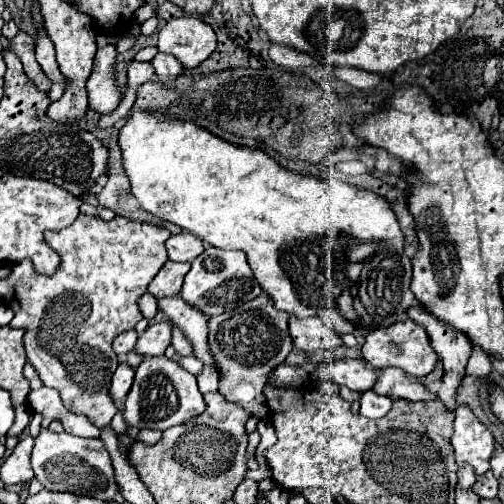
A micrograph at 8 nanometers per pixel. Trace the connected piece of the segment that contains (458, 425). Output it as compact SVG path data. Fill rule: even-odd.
M459 405L455 409L451 443L455 447L459 467L471 465L477 475L489 471L489 459L493 455L495 441L491 431L483 423L479 423L479 419L467 405Z

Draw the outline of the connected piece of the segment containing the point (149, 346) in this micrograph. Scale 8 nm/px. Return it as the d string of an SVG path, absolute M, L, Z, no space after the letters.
M161 321L155 325L149 325L137 341L137 353L145 357L155 357L163 355L165 349L171 345L171 333L173 333L173 323L171 321Z

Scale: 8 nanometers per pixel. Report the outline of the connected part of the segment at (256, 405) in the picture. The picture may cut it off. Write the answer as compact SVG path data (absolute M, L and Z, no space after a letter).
M261 293L257 299L229 313L209 319L209 353L213 353L221 375L219 391L227 401L251 411L251 415L257 419L263 419L267 411L265 397L261 393L265 377L269 377L269 373L273 373L273 369L281 365L293 349L287 333L287 319L289 313L275 309L273 299L267 293Z

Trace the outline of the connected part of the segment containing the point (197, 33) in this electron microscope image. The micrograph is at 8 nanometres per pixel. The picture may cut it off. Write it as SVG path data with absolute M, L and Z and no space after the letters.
M195 17L171 19L159 31L157 49L169 53L181 61L185 69L201 65L217 47L217 35L213 27Z

